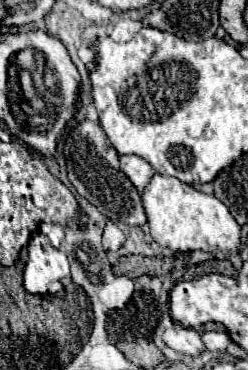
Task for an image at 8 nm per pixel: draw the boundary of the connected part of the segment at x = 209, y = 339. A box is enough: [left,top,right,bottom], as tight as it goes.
[201,331,231,351]

